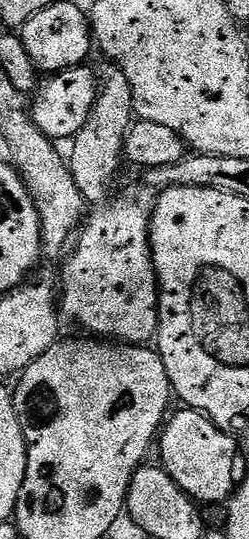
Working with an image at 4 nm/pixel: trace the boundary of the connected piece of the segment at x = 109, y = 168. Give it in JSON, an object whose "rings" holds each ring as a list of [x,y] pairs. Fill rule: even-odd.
{"rings":[[[111,65],[108,68],[108,71],[101,75],[99,95],[95,99],[89,121],[70,144],[71,155],[69,151],[73,181],[77,181],[77,189],[81,189],[81,193],[91,205],[108,202],[107,194],[114,189],[119,170],[125,167],[123,142],[133,122],[133,100],[129,81],[118,67]]]}

